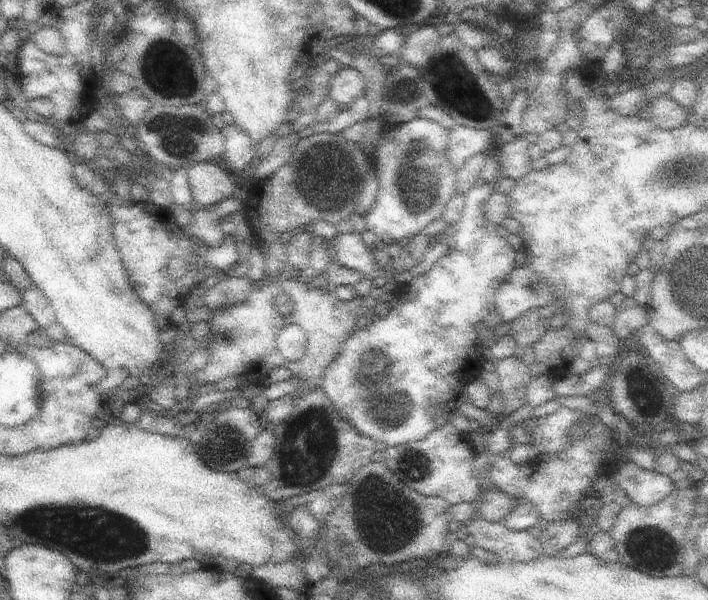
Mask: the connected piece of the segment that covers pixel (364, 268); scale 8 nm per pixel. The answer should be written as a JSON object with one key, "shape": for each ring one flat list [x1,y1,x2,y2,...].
{"shape":[[355,230,335,236,333,258,339,266,343,266,347,270,355,270,357,274,361,274,361,278,367,278,371,272,379,270,371,252,365,248,361,234,357,234]]}

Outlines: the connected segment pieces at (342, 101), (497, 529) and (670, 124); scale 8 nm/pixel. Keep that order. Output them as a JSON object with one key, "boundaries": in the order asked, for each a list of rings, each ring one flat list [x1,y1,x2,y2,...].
{"boundaries":[[[341,68,331,80,329,98,335,100,339,106,347,108,361,96,365,96,365,84,361,74,355,68]],[[475,516,469,524,465,524,465,528,475,540,475,548,493,552,493,556,501,562,529,562,543,558,537,534,511,530,503,522,487,522,481,516]],[[671,94,667,96,661,96,657,100,651,102,651,106,647,108,649,112,649,120,663,132,667,130,675,130,675,128,681,128,685,126,685,120,689,118,689,112,691,110,685,110,681,108,673,98]]]}

